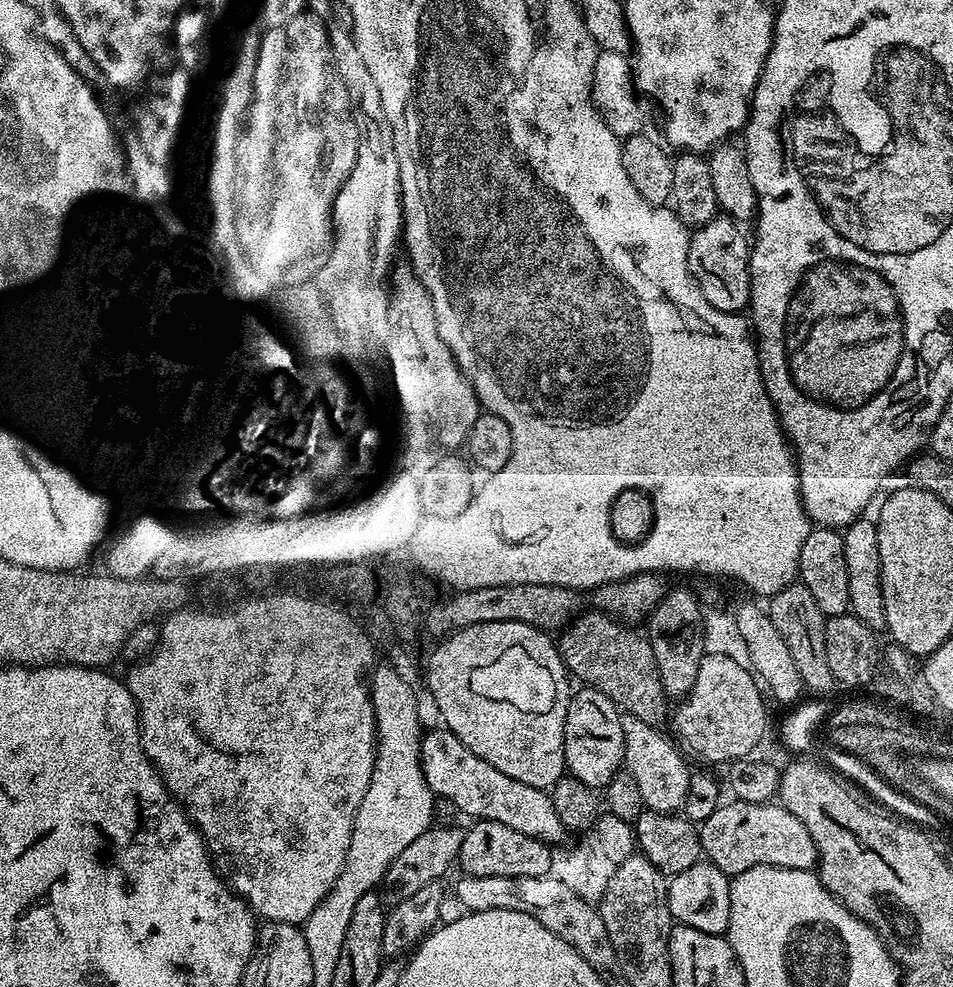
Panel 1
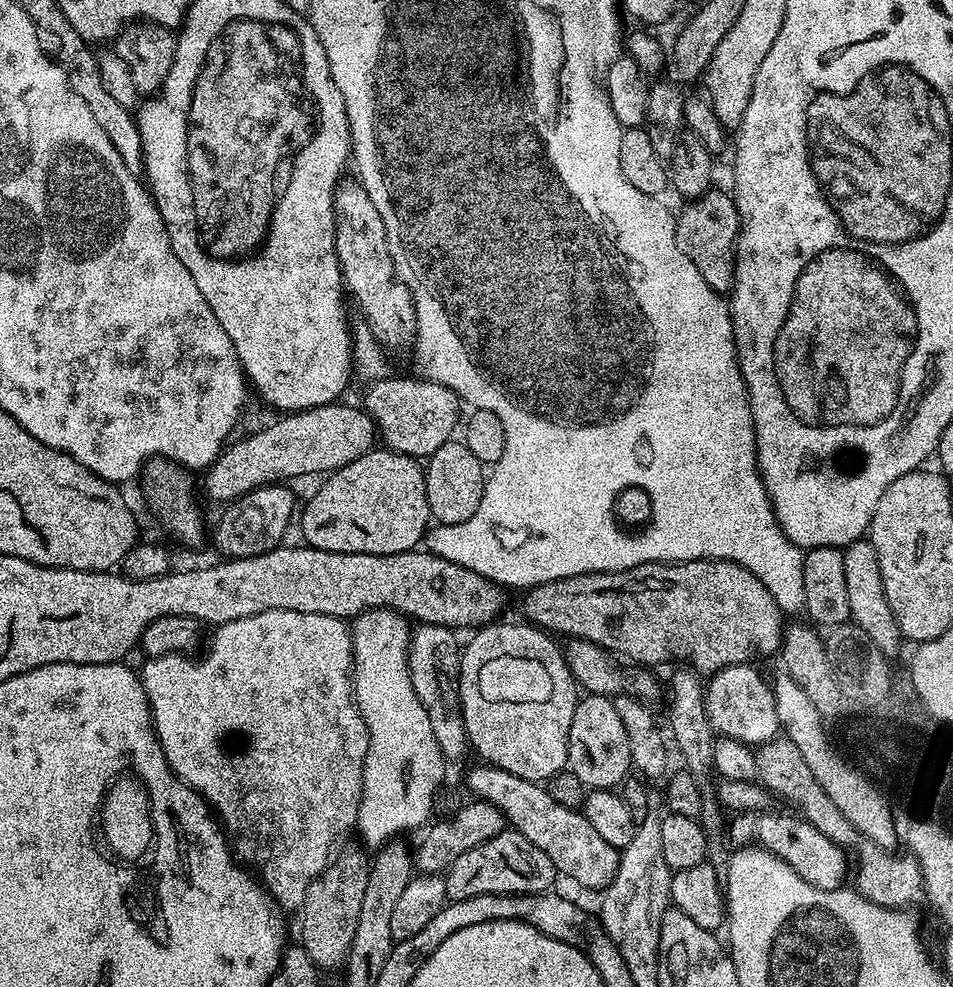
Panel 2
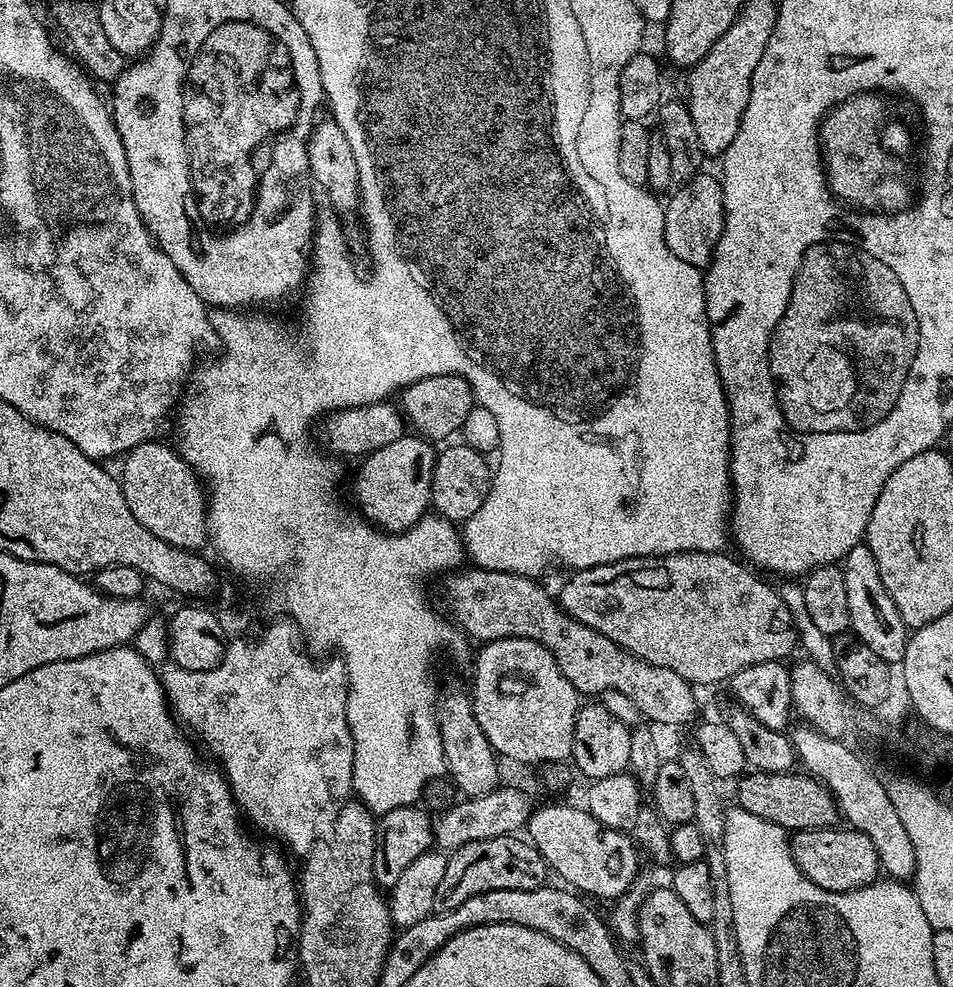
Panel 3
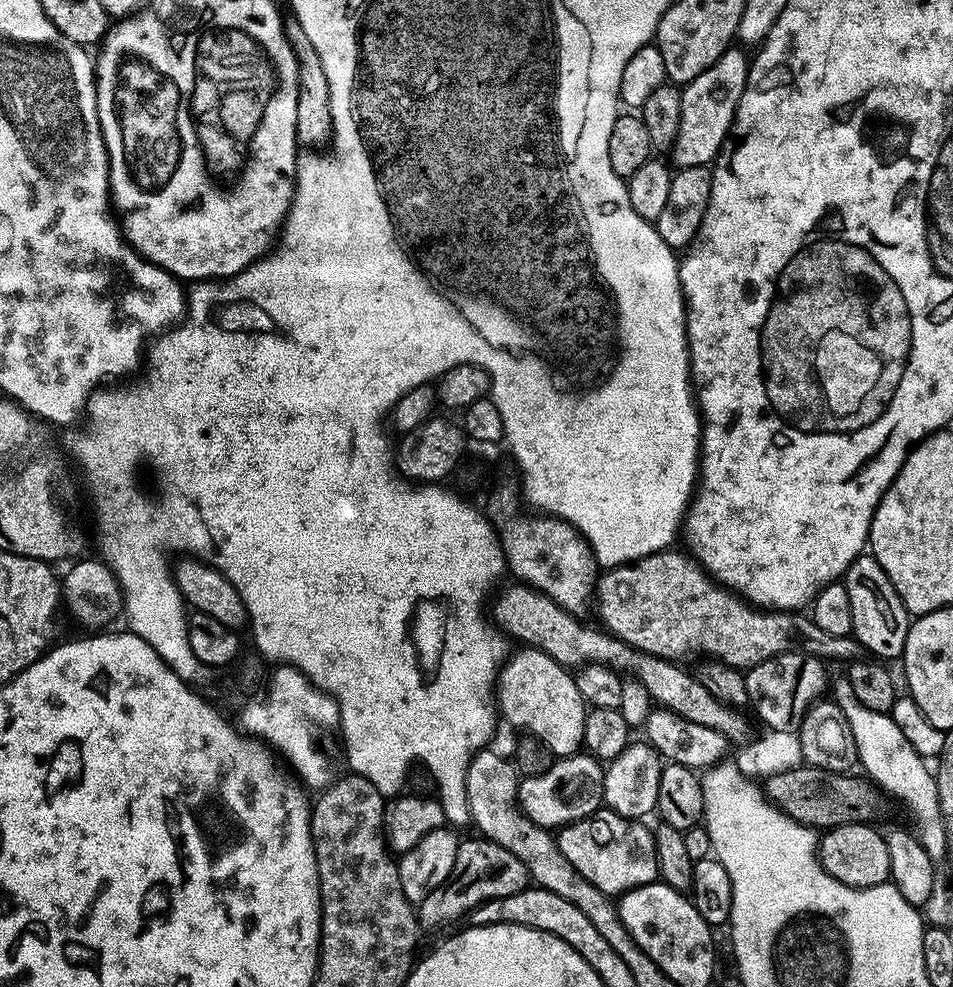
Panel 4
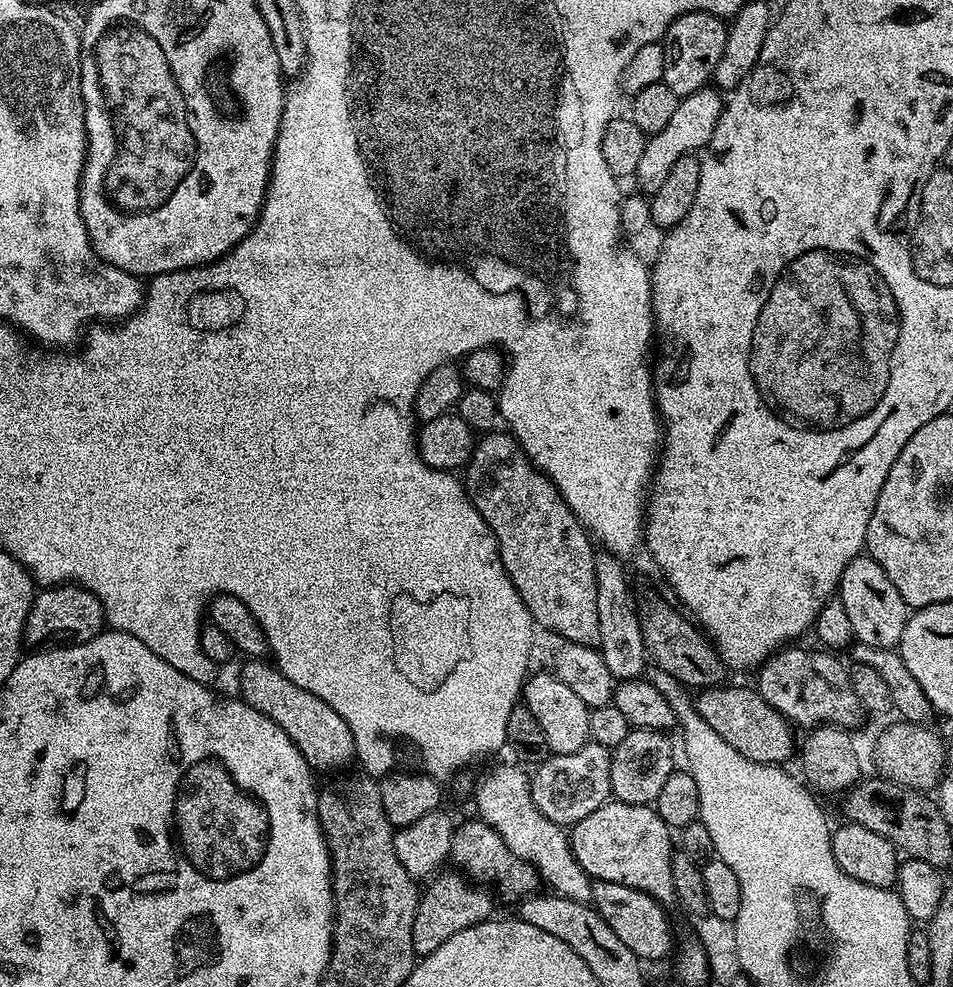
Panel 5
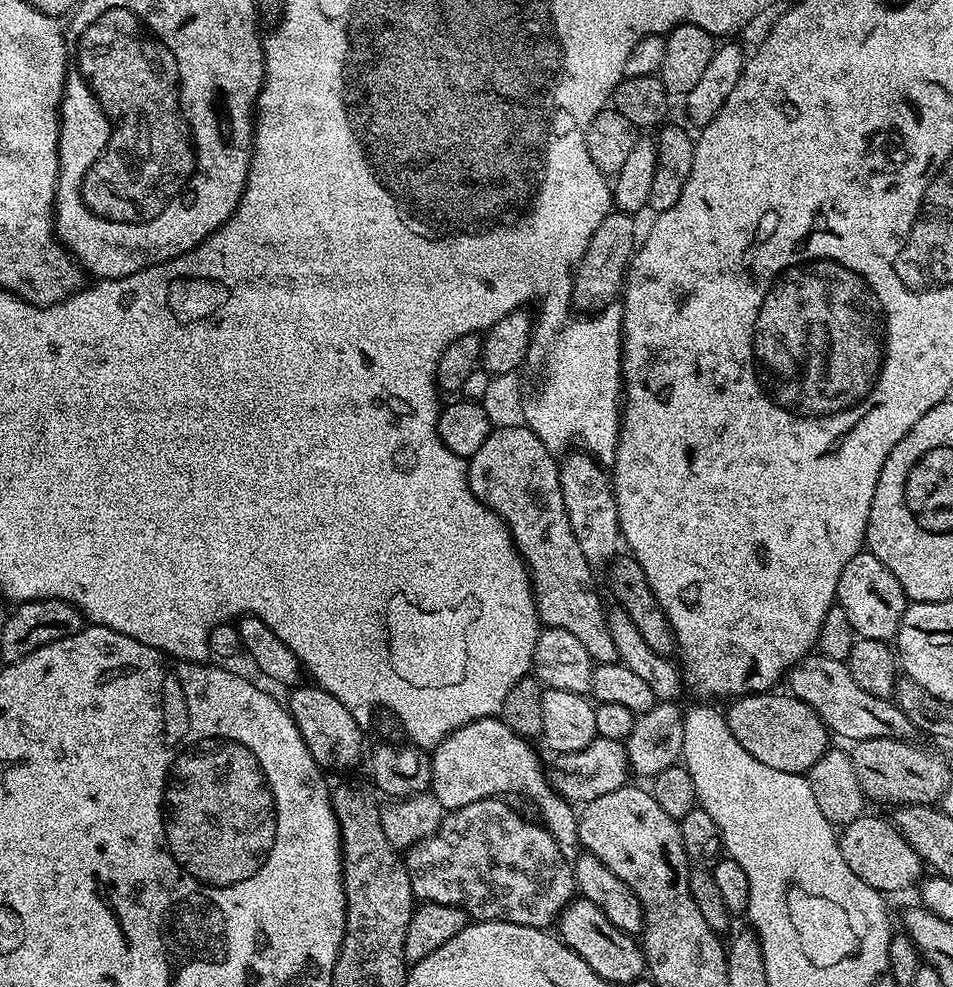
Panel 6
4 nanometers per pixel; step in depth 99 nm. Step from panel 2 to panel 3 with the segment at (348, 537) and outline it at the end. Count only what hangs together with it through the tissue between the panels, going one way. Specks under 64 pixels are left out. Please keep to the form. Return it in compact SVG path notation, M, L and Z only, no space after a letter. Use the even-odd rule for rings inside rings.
M405 434L398 442L363 457L364 465L354 480L354 496L364 518L392 534L402 534L416 525L431 505L437 453L433 441L419 434Z

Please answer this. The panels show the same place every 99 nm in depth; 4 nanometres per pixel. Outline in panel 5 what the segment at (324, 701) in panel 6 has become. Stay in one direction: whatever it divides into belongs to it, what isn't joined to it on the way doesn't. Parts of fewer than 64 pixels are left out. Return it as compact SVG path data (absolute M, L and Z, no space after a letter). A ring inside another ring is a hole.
M250 658L244 664L240 670L241 699L282 727L313 771L335 773L353 763L356 754L354 736L346 720L332 706L310 691L295 686L273 663L265 659Z

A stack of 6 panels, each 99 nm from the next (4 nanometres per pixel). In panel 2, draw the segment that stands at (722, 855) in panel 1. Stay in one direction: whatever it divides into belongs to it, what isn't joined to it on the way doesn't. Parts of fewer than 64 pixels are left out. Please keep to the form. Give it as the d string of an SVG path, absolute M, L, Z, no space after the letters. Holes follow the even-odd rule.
M776 810L767 812L746 812L735 817L736 820L727 825L726 836L733 845L748 846L756 845L765 848L770 854L774 854L778 858L782 858L782 862L786 862L786 866L790 866L798 874L798 878L802 878L806 882L810 882L810 886L814 886L818 890L834 890L835 888L845 887L846 881L850 876L850 860L843 848L839 848L834 842L830 842L830 838L826 838L826 834L822 834L814 826L810 826L810 822L801 818L799 815L779 816Z

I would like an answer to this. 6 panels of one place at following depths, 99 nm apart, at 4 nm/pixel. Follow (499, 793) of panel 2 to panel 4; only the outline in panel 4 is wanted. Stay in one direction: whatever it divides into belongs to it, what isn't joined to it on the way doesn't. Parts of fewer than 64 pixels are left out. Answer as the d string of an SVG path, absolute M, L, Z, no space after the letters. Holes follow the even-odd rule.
M597 810L591 812L586 818L576 820L572 824L565 824L559 829L556 844L566 856L566 862L570 862L570 866L574 866L574 870L578 870L578 874L582 874L586 882L598 886L598 890L613 898L619 897L632 888L651 884L660 875L656 862L656 839L652 837L651 827L647 823L622 818L607 810Z

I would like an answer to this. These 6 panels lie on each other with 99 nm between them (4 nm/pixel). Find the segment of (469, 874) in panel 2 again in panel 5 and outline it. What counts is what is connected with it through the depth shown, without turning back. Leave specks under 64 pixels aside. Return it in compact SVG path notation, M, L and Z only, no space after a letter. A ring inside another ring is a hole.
M456 870L451 871L437 875L427 885L429 888L420 892L420 901L414 914L414 930L410 930L410 938L414 938L417 957L423 958L434 954L434 950L438 950L442 942L454 938L454 934L470 930L470 926L478 926L493 915L492 896L488 893L491 891L473 882L467 875Z

